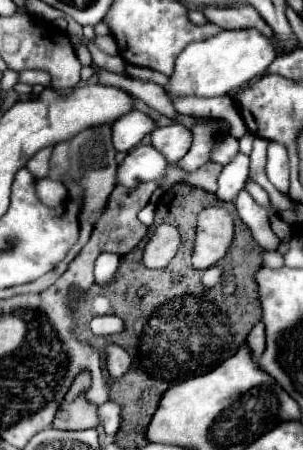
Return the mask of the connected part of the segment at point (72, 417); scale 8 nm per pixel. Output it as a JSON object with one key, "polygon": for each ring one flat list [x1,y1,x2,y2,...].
{"polygon":[[83,371,73,379,71,389,63,397,59,411,51,423,53,429,63,429,63,431,79,431,79,429,91,429,99,425,97,419,97,407,89,405,85,401,85,391,89,387,89,373]]}

